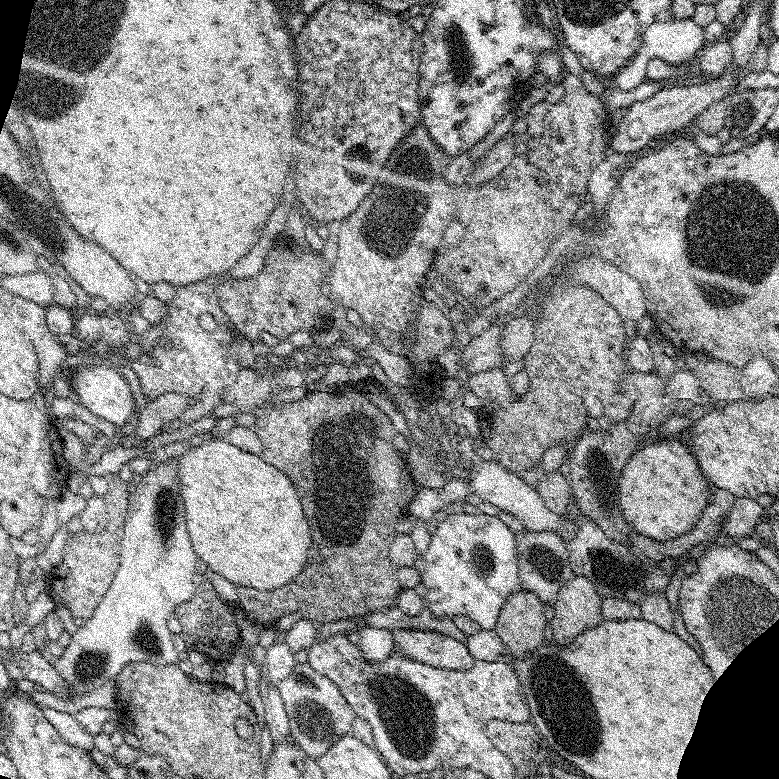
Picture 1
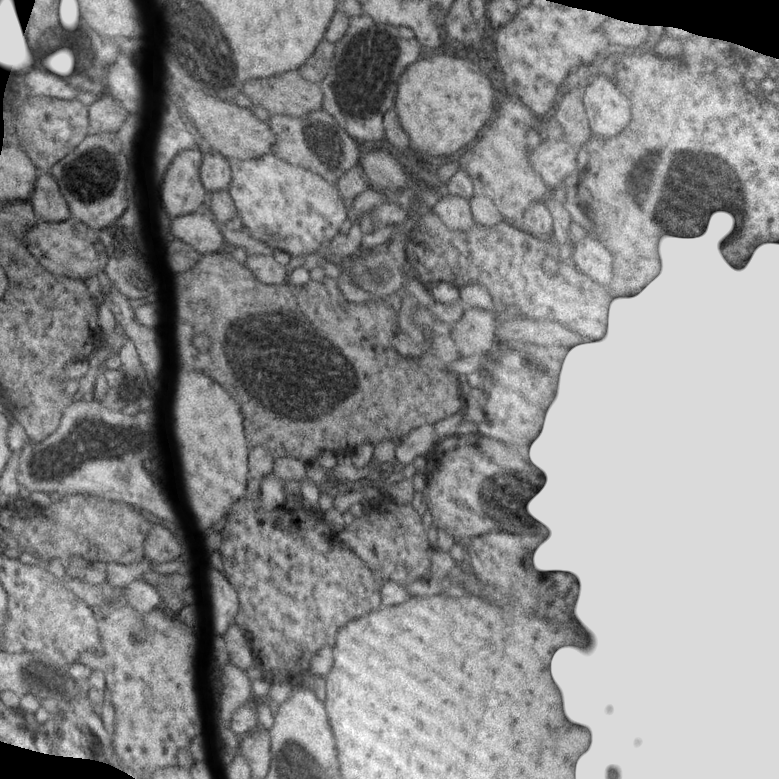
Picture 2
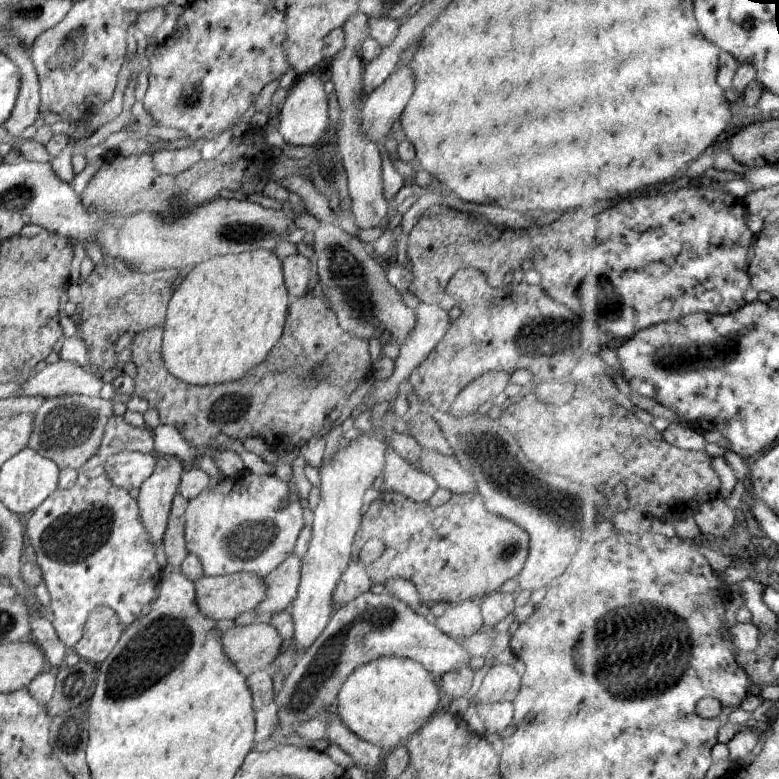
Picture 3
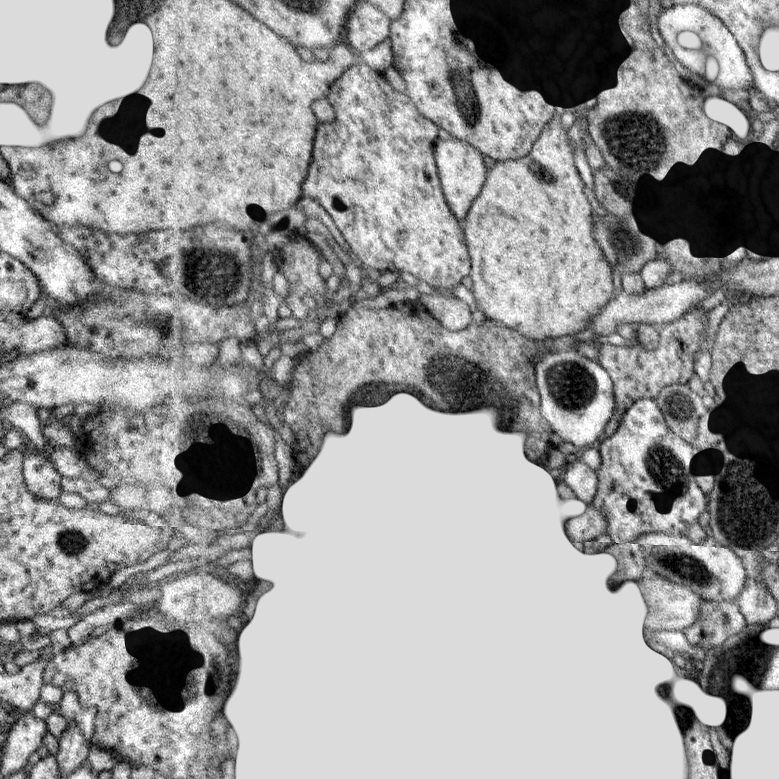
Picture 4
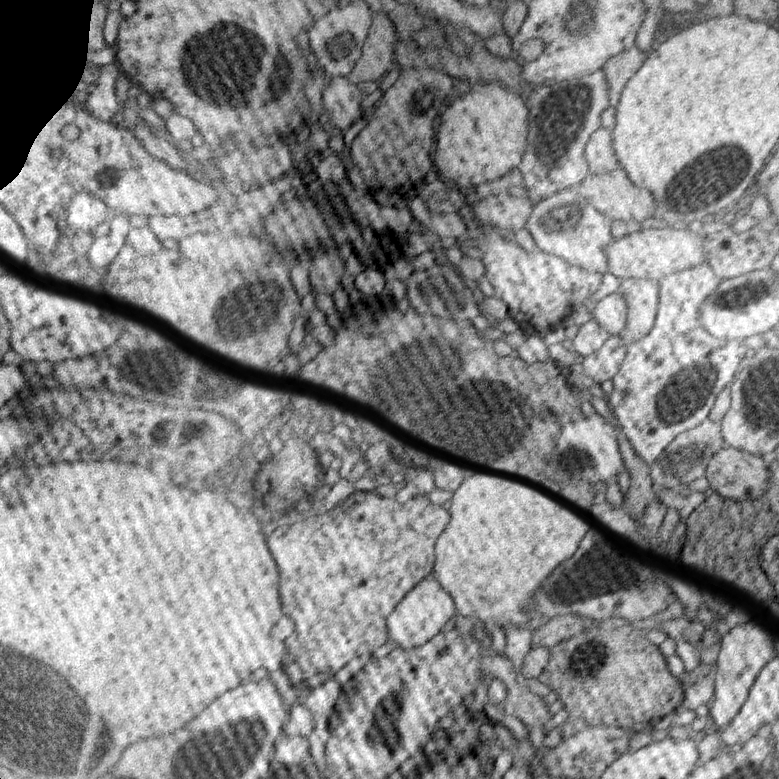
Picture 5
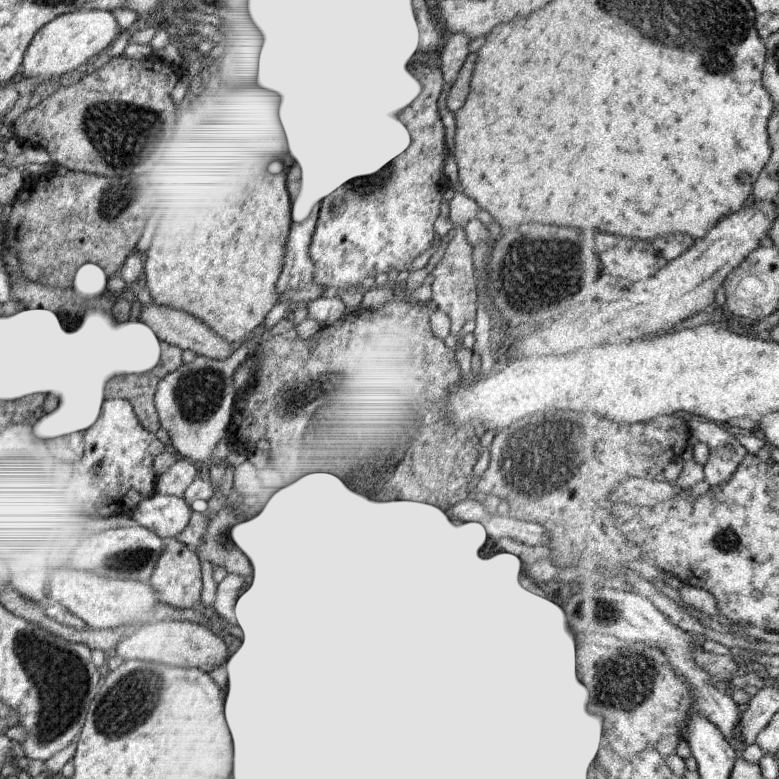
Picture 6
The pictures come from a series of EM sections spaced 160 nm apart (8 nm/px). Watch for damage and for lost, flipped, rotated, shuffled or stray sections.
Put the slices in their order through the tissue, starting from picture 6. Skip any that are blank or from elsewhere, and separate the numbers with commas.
6, 4, 5, 2, 1, 3

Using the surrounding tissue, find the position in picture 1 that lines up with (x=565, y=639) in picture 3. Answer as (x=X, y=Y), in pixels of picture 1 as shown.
(x=694, y=296)

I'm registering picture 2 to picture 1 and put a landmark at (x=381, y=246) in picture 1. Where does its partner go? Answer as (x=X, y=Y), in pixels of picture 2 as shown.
(x=482, y=491)

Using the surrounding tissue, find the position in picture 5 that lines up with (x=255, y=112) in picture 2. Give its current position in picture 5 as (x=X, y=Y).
(x=623, y=224)

